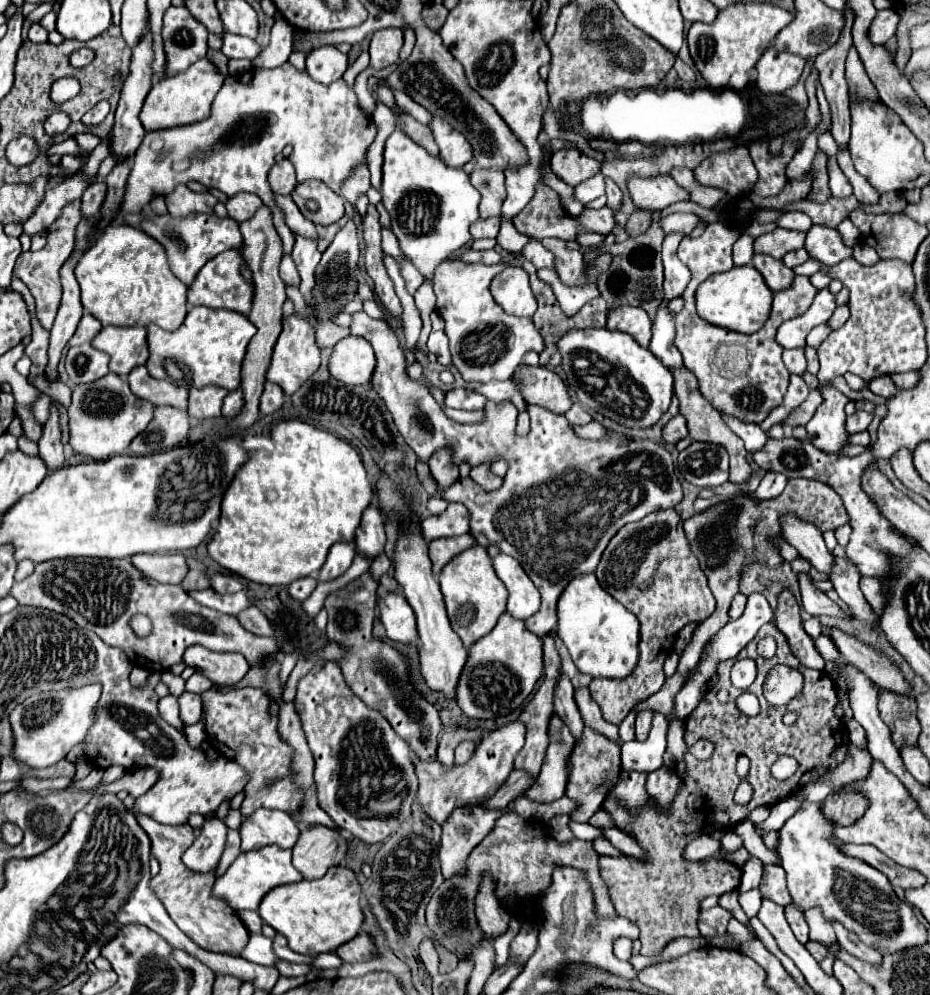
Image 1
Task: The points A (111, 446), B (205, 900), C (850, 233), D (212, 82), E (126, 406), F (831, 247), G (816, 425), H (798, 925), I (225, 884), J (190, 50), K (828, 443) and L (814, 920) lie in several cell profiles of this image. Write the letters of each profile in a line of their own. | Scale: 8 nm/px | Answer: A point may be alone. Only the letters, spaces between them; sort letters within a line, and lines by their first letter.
A E
B
C
D
F
G K
H
I
J
L

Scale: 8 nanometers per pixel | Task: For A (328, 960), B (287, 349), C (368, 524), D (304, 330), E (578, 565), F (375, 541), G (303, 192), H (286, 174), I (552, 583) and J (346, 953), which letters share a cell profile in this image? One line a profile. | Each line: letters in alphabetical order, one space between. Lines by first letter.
A
B D
C F
E I
G
H
J

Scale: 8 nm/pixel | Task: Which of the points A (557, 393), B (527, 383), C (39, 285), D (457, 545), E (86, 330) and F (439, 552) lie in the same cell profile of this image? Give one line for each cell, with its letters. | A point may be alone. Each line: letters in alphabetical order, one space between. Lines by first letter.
A B
C
D F
E

